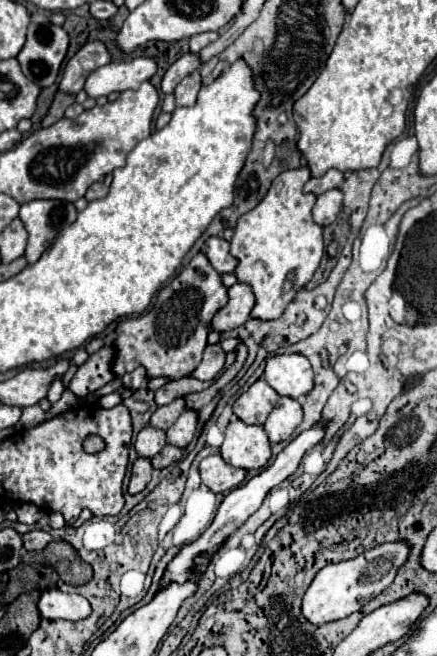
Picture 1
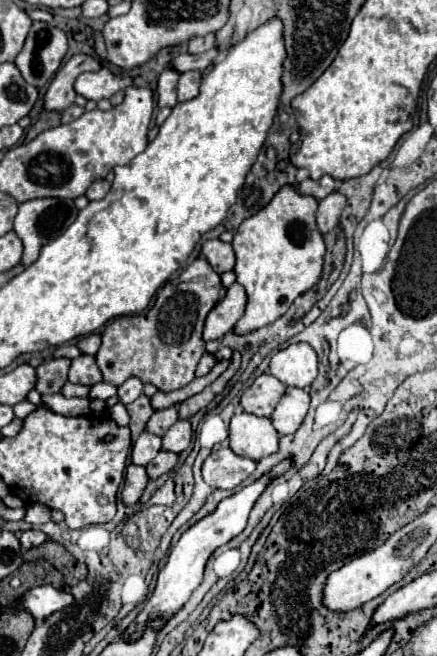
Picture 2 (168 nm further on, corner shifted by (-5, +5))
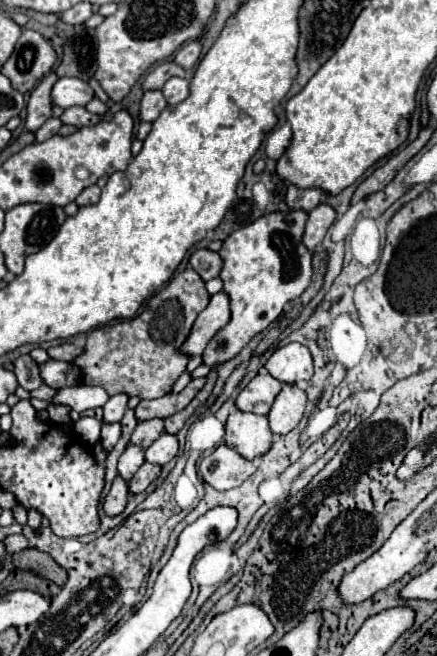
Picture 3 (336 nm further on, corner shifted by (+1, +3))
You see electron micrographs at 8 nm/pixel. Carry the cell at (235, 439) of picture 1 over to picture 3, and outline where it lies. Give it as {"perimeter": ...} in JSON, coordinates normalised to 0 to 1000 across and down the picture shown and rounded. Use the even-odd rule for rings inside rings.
{"perimeter":[[[554,625],[531,628],[517,643],[513,671],[517,680],[526,680],[568,701],[609,692],[622,680],[622,655],[613,649],[613,634],[590,634]]]}

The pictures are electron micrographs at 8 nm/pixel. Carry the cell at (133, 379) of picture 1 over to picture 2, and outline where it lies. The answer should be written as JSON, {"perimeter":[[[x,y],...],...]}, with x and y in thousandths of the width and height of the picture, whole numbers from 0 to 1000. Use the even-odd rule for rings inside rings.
{"perimeter":[[[311,573],[293,576],[279,588],[270,588],[275,613],[279,613],[279,616],[297,616],[297,613],[307,613],[307,610],[325,601],[325,591],[330,591],[330,585],[325,585],[320,576],[311,576]]]}

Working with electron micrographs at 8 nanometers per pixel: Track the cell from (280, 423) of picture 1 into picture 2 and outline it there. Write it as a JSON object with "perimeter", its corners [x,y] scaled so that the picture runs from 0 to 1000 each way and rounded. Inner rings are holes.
{"perimeter":[[[654,591],[650,604],[641,607],[632,625],[618,634],[632,659],[645,665],[673,662],[686,652],[700,628],[705,628],[705,616],[709,616],[709,604],[700,595]]]}

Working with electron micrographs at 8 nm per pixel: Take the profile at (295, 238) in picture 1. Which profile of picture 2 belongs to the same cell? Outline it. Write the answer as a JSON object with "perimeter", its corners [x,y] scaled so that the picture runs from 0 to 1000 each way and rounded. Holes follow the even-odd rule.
{"perimeter":[[[654,280],[645,284],[627,302],[613,308],[613,314],[604,314],[604,320],[586,323],[581,329],[563,332],[545,354],[535,357],[531,366],[531,378],[540,384],[540,427],[563,439],[568,448],[568,463],[563,463],[563,476],[558,482],[545,488],[545,494],[535,497],[540,509],[563,509],[577,503],[590,503],[595,497],[622,494],[627,488],[636,488],[673,460],[677,451],[696,448],[700,442],[709,442],[737,418],[737,402],[741,402],[741,387],[746,387],[746,372],[737,363],[737,354],[723,345],[723,317],[728,317],[728,305],[719,299],[696,299],[686,296],[673,284]]]}

